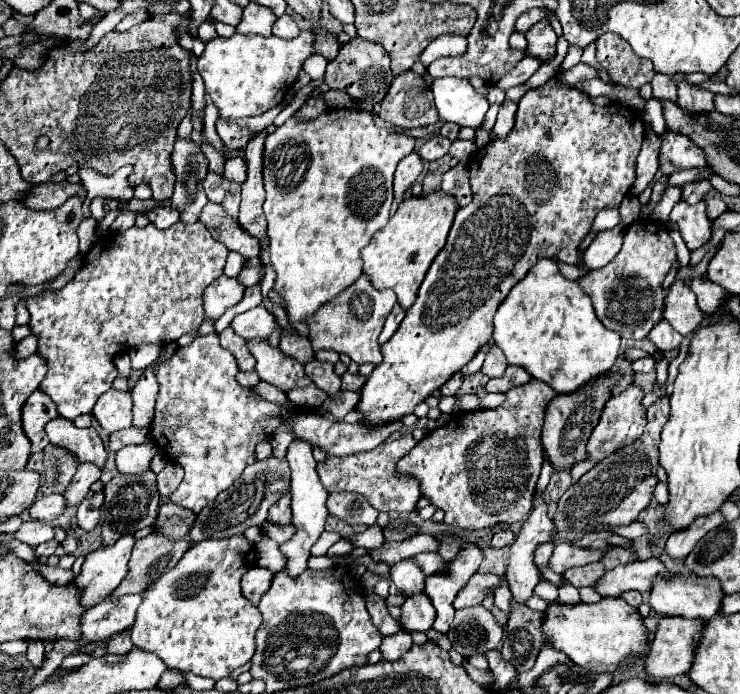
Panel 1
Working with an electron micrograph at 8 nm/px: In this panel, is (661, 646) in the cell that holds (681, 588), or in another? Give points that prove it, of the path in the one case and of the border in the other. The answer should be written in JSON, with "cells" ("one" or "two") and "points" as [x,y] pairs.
{"cells":"two","points":[[663,617],[682,616],[683,618],[690,619],[702,618],[706,621]]}

